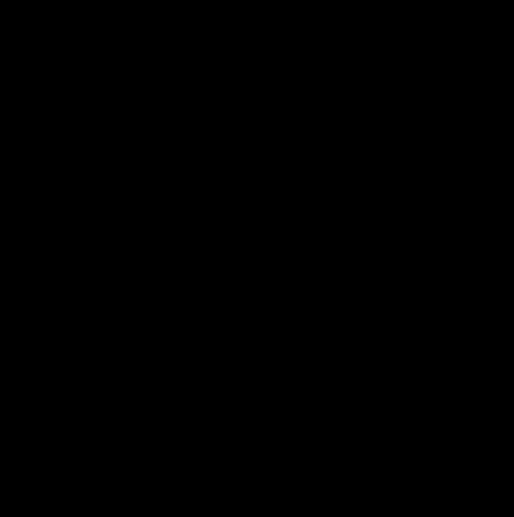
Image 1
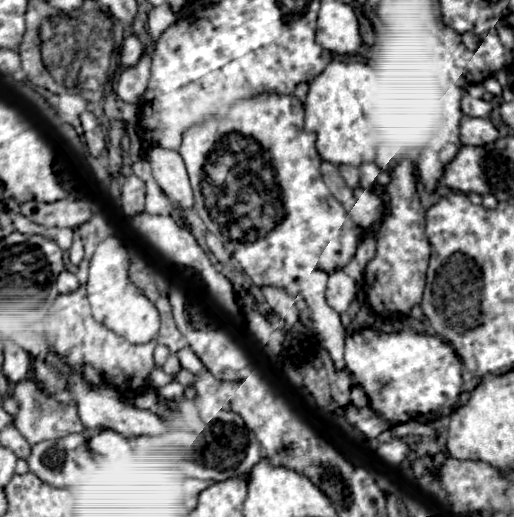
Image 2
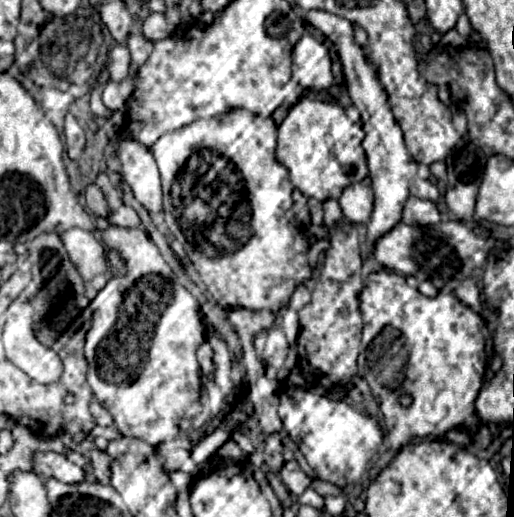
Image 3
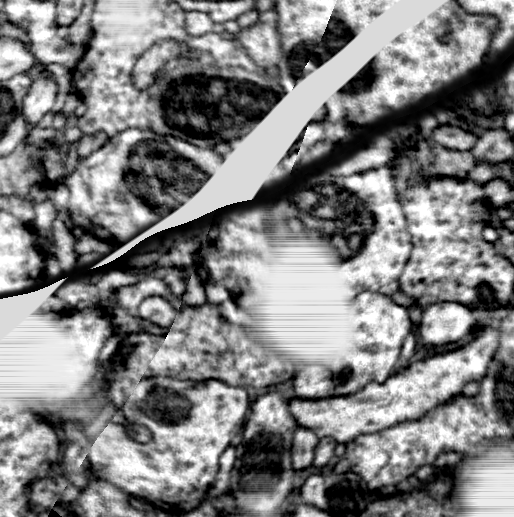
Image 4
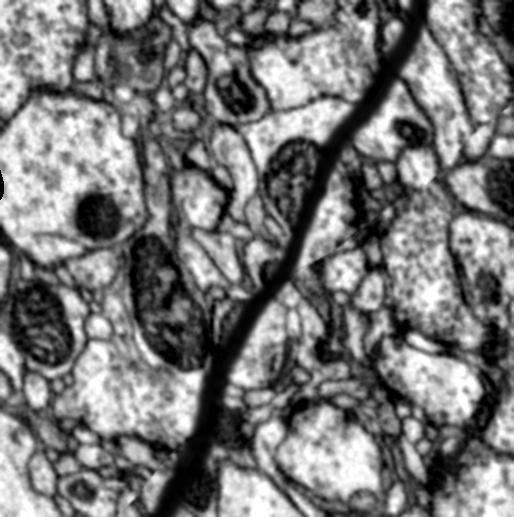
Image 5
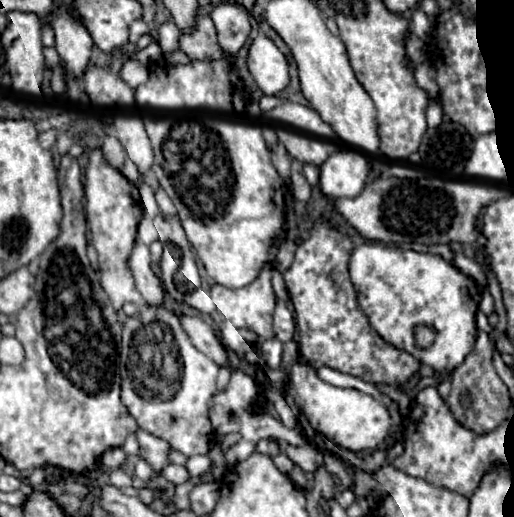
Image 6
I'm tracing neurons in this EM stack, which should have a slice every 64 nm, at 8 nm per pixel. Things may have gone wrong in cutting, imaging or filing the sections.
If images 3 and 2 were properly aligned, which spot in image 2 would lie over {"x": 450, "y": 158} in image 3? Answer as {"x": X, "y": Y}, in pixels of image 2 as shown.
{"x": 502, "y": 74}

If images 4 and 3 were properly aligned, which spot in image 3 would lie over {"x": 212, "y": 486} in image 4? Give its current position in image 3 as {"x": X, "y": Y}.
{"x": 457, "y": 306}

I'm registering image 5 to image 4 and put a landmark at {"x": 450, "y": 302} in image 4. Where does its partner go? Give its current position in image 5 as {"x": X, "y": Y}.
{"x": 381, "y": 46}

